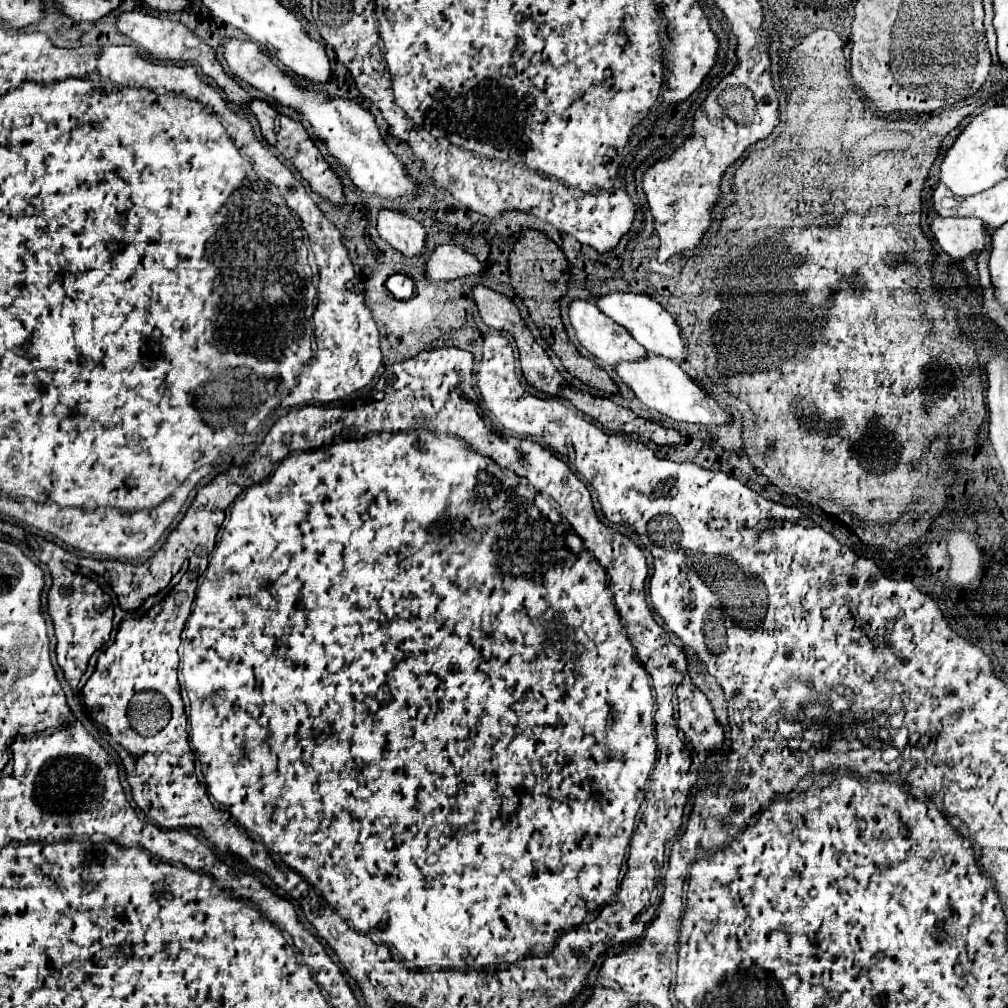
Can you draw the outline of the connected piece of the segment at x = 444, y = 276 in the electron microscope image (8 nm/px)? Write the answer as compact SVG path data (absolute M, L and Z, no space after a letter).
M438 244L426 262L426 278L432 280L454 280L470 276L482 270L482 264L464 248L456 244Z

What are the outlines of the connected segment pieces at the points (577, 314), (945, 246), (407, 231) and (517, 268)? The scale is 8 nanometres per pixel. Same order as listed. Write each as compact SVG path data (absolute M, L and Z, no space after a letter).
M572 300L570 306L568 306L568 314L570 314L570 322L572 322L572 328L576 330L576 338L580 340L580 344L602 364L610 364L610 366L616 366L618 362L622 360L636 360L636 358L642 358L646 354L644 346L640 346L632 336L630 332L624 330L624 326L616 324L614 320L610 320L608 316L604 316L596 306L594 302L590 300Z
M936 216L930 224L930 232L938 246L952 260L964 260L970 252L980 254L988 240L988 236L984 234L984 224L978 218Z
M382 208L378 210L378 234L404 256L414 256L422 252L426 230L420 222L402 210Z
M526 228L520 232L512 252L510 252L510 260L508 260L508 274L510 274L510 282L512 288L516 290L516 294L522 298L522 302L528 306L530 318L534 320L536 328L540 330L542 338L548 342L548 346L554 350L554 354L562 360L564 368L576 376L578 380L582 380L584 384L614 394L618 390L618 386L614 384L614 380L610 380L608 372L604 368L600 368L596 362L592 362L590 358L582 358L582 354L574 348L574 344L568 340L566 330L562 326L562 318L560 318L560 306L558 300L564 296L566 292L566 258L562 254L562 250L542 232Z

